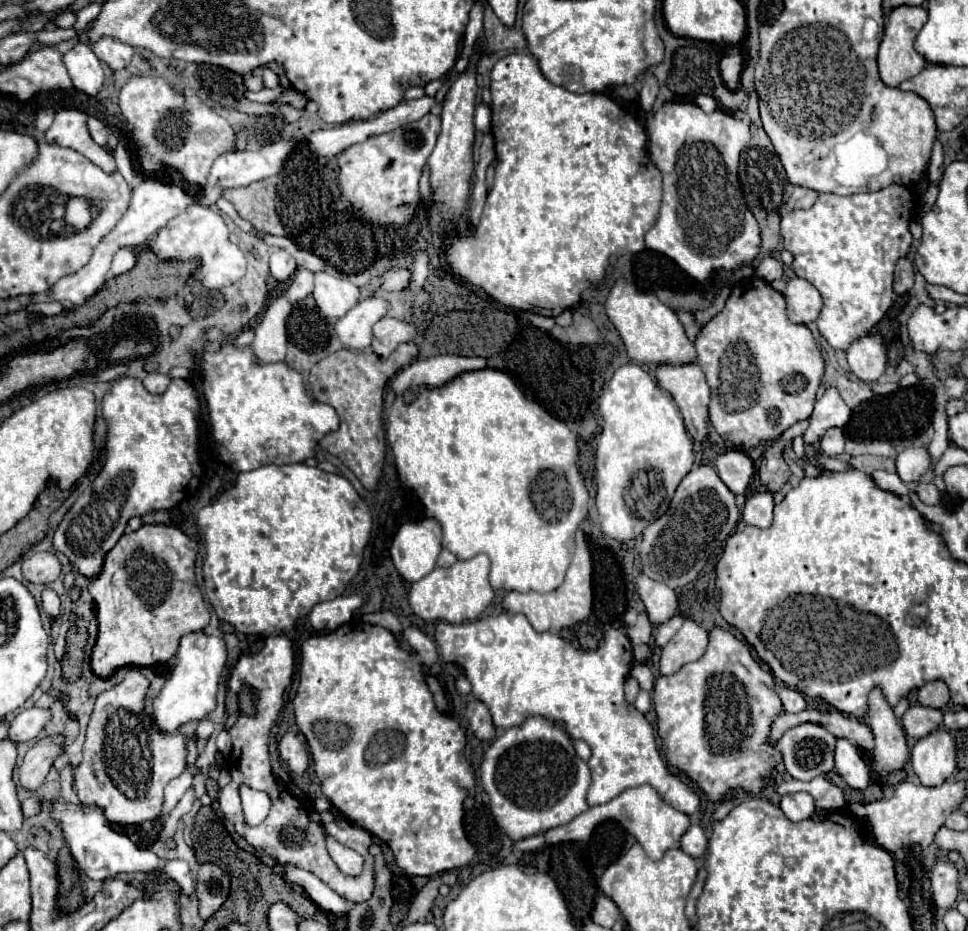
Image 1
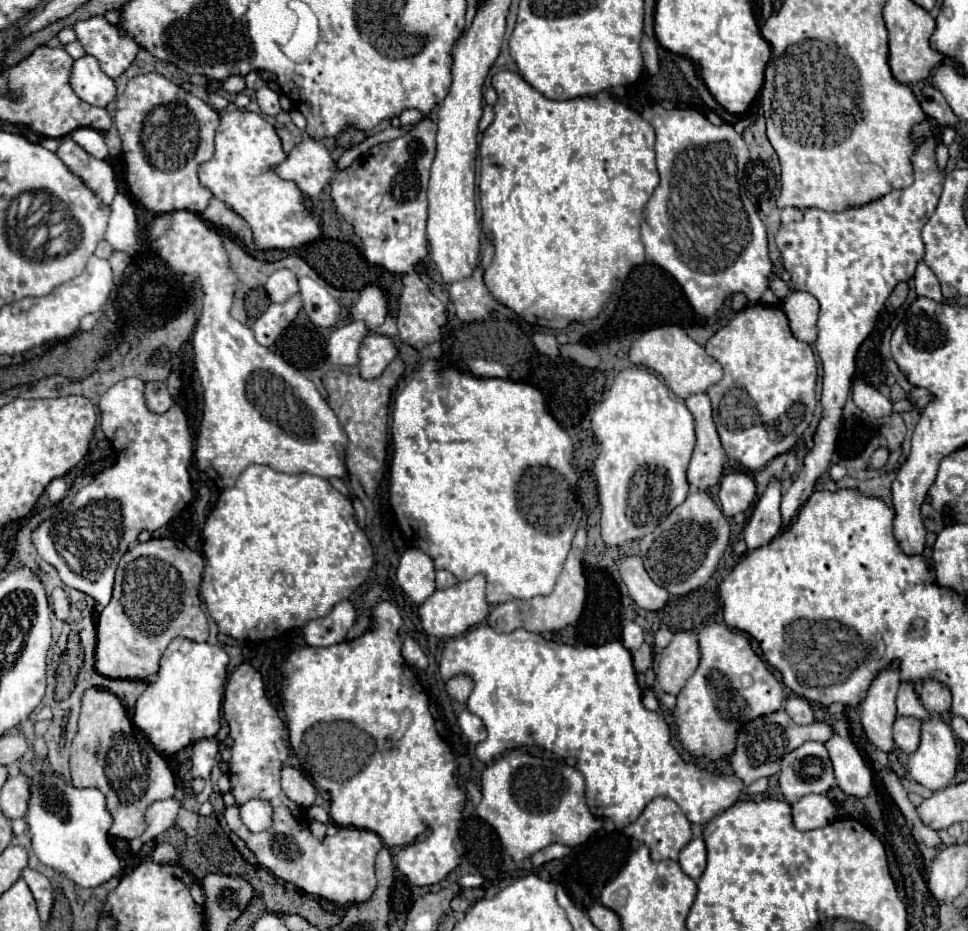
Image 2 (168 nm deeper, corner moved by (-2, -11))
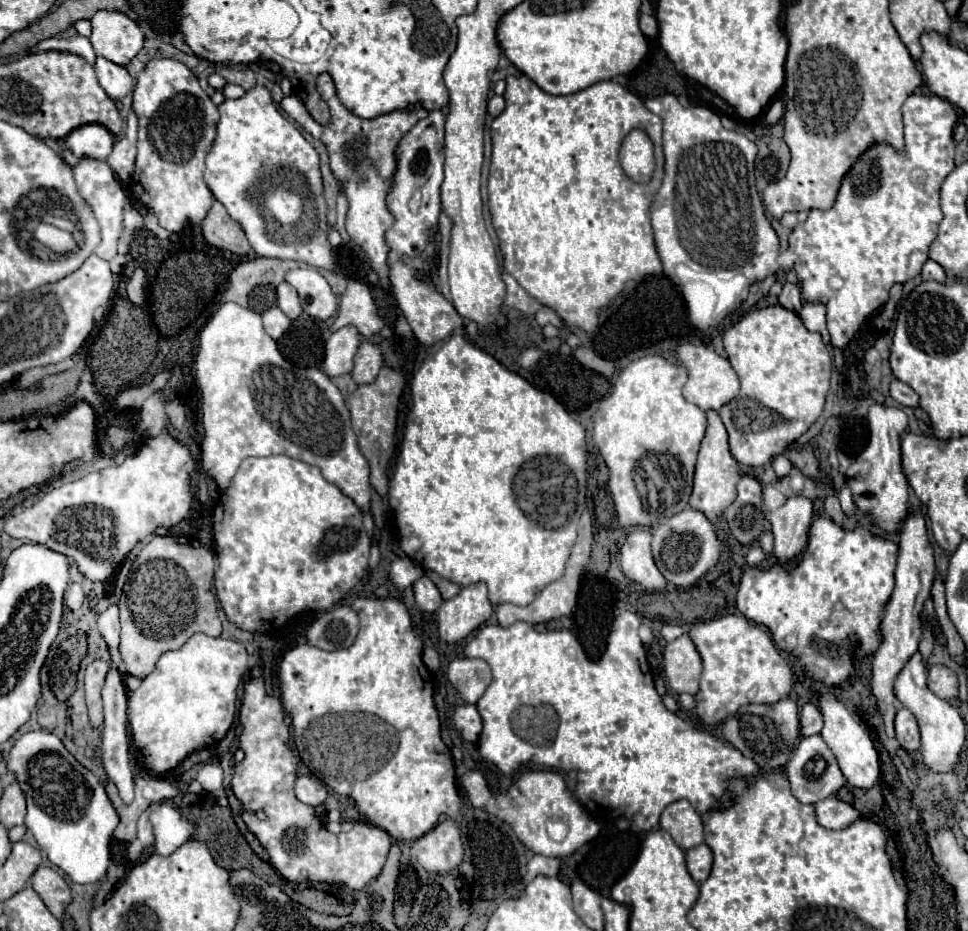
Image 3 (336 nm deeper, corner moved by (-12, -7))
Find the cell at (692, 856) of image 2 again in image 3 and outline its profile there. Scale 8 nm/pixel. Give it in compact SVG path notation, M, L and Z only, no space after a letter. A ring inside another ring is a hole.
M707 844L695 846L685 852L687 858L687 870L695 882L705 882L705 878L711 874L713 866L713 854Z

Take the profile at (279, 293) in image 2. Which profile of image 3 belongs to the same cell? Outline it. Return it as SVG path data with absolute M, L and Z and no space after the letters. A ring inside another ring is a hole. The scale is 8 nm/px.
M281 282L281 284L277 286L277 302L279 302L279 308L281 308L291 320L295 320L295 318L301 314L299 296L297 296L297 292L295 292L289 284L285 284L285 282Z

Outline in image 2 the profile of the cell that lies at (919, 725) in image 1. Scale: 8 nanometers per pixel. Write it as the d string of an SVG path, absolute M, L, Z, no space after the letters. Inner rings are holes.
M899 716L893 724L893 740L903 752L915 752L921 740L921 720Z

